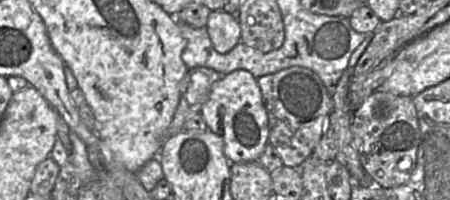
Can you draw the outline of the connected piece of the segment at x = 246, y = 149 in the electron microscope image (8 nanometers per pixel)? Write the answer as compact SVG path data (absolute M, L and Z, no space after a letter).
M246 70L222 76L212 87L200 115L207 127L223 139L223 151L231 164L259 161L269 141L269 123L257 78Z

